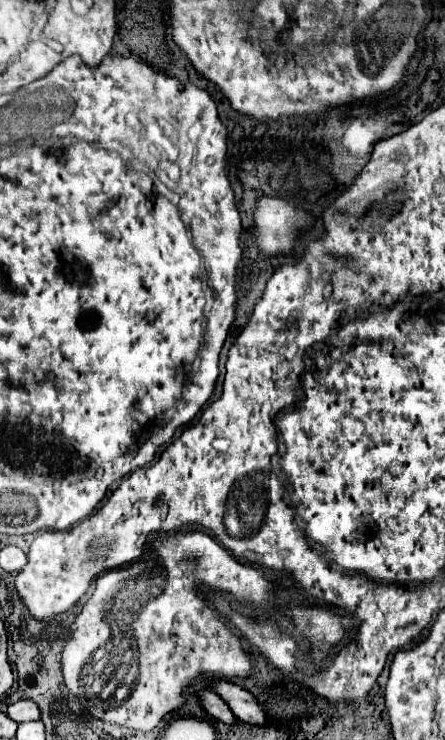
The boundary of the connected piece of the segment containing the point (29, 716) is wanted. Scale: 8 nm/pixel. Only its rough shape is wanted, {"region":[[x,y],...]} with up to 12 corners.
{"region":[[33,700],[9,704],[9,718],[29,722],[39,718],[39,706]]}

